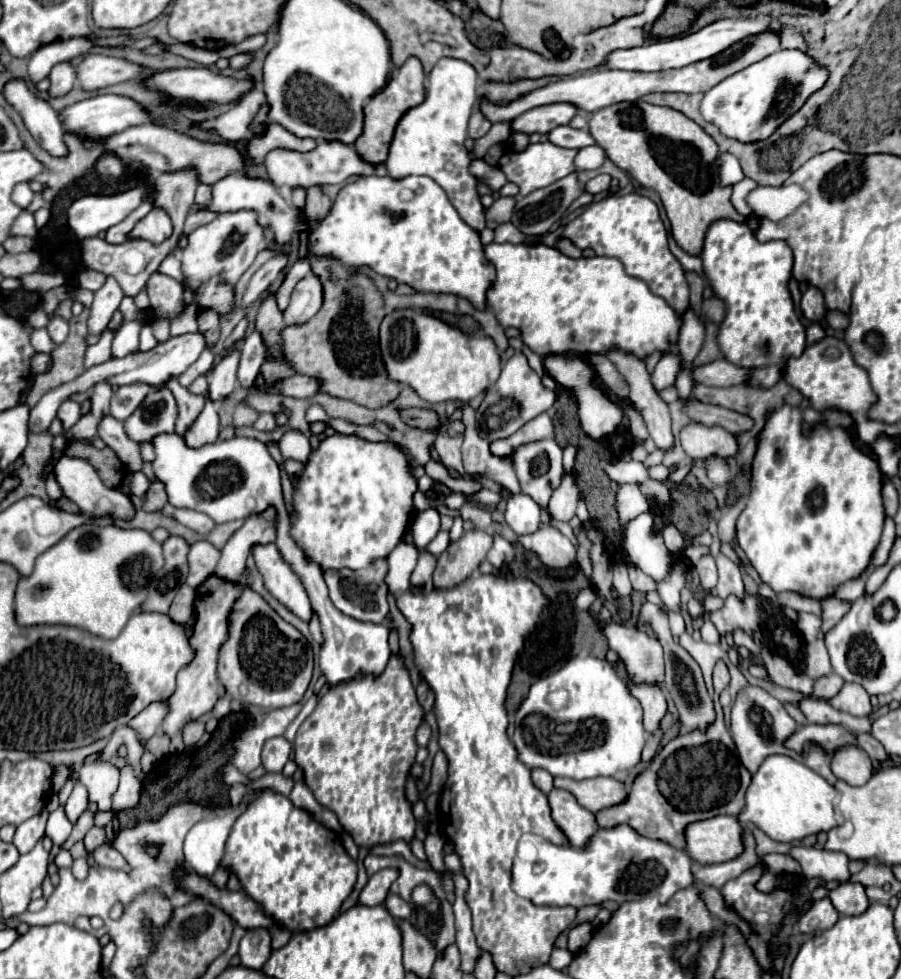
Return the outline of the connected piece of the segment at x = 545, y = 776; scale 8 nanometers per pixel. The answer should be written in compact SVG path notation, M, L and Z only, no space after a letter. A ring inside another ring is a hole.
M535 768L535 770L531 770L531 780L533 780L533 784L541 790L541 792L551 792L551 788L553 788L553 776L547 772L547 770L541 770L541 768Z

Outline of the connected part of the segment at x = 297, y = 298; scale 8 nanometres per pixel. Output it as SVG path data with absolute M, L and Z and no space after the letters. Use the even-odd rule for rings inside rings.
M305 276L303 280L297 282L293 294L291 294L291 302L289 308L283 312L285 316L285 324L287 326L299 326L305 324L307 320L311 320L323 302L323 288L317 276Z

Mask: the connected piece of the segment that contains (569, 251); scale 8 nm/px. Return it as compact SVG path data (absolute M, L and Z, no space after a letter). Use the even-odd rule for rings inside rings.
M559 236L559 238L557 238L557 248L559 248L563 254L571 256L571 258L579 258L579 256L581 256L581 250L575 248L575 244L571 244L571 240L567 240L565 236Z

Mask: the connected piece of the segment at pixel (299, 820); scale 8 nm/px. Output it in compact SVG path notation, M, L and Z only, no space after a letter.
M263 790L237 818L225 846L223 862L239 876L245 894L255 898L263 906L265 914L273 916L277 924L291 932L313 930L329 924L339 914L341 904L351 896L357 882L357 862L345 852L341 836L315 822L305 810L293 806L289 798L273 790Z

